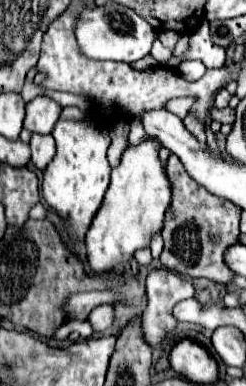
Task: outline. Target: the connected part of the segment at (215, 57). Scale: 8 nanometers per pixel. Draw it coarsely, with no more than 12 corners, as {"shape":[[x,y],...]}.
{"shape":[[209,29],[189,35],[183,57],[171,57],[167,67],[199,59],[207,69],[225,65],[226,50],[213,43]]}

